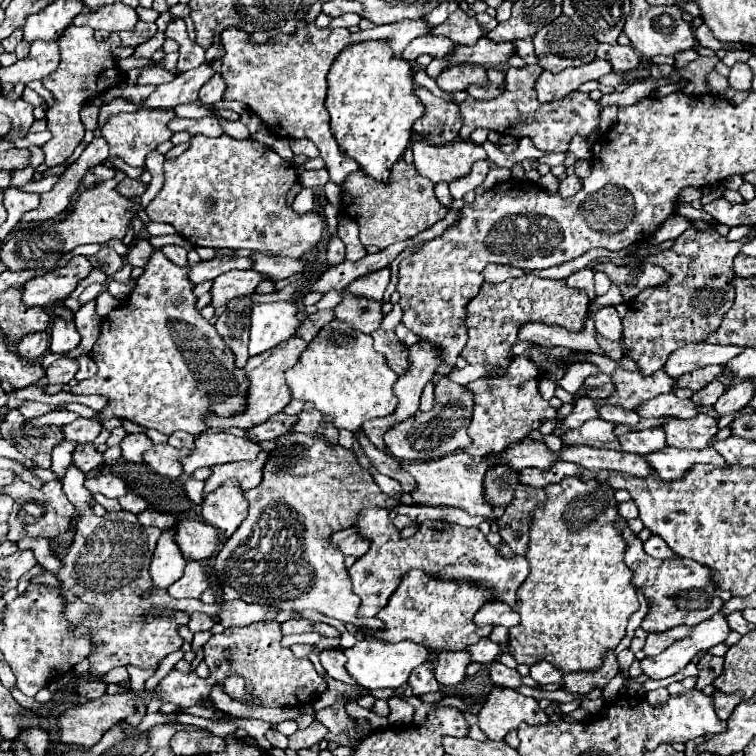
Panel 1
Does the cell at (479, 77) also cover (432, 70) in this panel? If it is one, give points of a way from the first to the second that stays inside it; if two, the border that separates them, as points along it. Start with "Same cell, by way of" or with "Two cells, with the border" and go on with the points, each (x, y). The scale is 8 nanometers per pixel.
Two cells, with the border (435, 79), (445, 69), (448, 69), (452, 64)

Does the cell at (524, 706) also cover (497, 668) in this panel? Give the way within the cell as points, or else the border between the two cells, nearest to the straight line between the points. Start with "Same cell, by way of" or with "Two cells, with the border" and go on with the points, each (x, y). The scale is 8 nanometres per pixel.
Two cells, with the border (495, 685), (503, 686), (504, 688), (516, 689)

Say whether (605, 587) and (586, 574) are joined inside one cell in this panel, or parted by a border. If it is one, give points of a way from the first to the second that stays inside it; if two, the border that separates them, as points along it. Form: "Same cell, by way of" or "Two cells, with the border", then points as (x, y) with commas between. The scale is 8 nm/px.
Same cell, by way of (594, 585)

